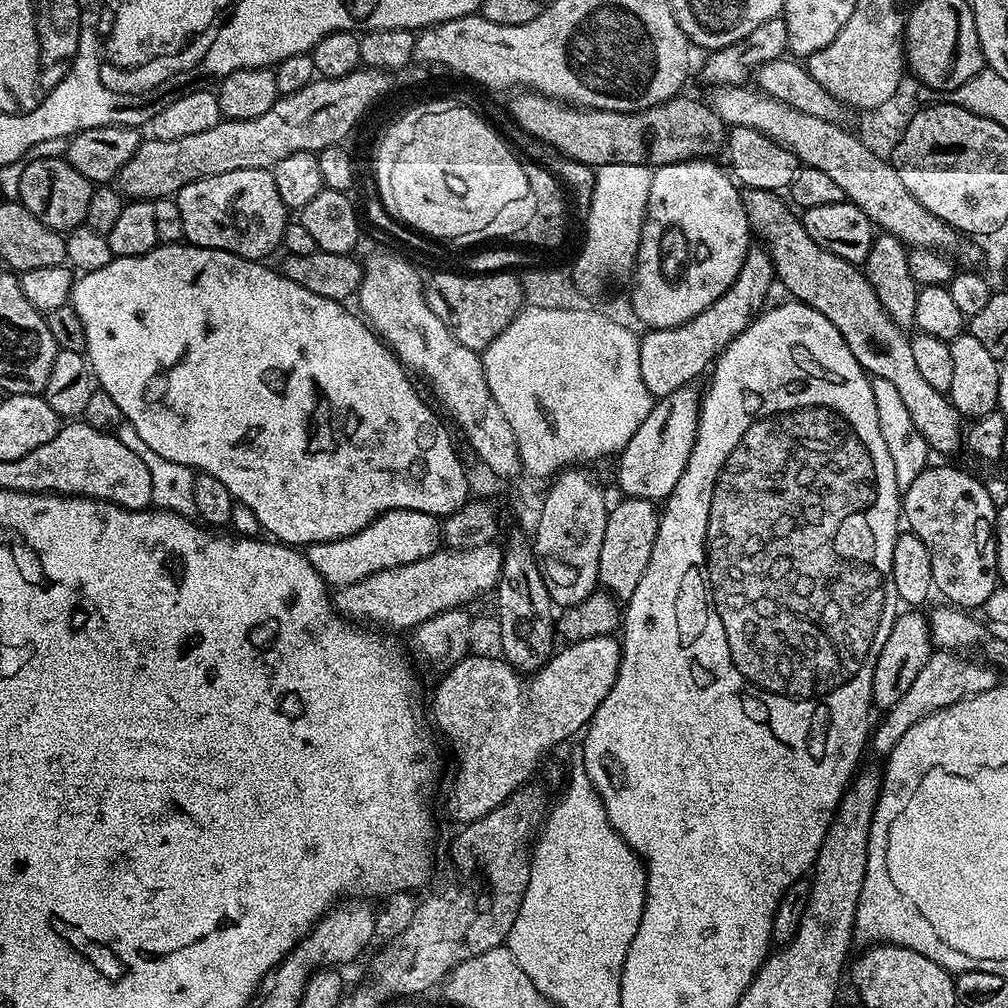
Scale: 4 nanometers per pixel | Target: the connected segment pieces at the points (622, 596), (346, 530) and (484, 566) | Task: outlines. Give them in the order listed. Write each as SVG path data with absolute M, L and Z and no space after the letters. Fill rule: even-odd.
M629 496L611 509L606 522L606 534L602 534L602 554L598 562L598 580L617 601L627 602L634 594L642 574L646 574L646 562L650 562L650 550L654 550L654 538L658 538L660 512L651 500Z
M181 242L179 244L160 244L152 248L141 256L117 256L102 270L90 270L89 272L77 275L72 286L72 299L70 305L82 318L82 330L86 330L86 346L84 352L88 367L92 369L92 375L98 388L105 391L113 398L118 410L121 411L123 419L134 430L138 430L138 435L142 437L142 442L154 450L154 454L162 454L162 458L170 458L170 462L178 462L182 466L195 470L205 476L218 478L226 490L230 490L233 501L237 504L250 506L254 514L258 514L258 522L265 533L269 532L273 541L281 544L291 544L293 546L307 546L309 544L321 544L327 540L341 540L358 530L365 528L370 522L374 522L384 512L390 510L414 510L415 512L425 512L437 518L452 516L463 508L470 499L468 493L468 476L464 473L464 464L460 461L458 453L452 449L452 436L448 433L448 428L432 413L432 408L416 393L414 385L408 381L409 373L399 356L380 339L379 335L355 311L347 312L345 305L338 300L322 298L322 294L310 294L310 290L305 290L303 286L298 286L298 282L290 282L290 278L284 276L283 271L267 268L267 263L258 260L247 260L241 256L230 254L226 250L214 250L213 248L199 248L197 244Z
M496 542L473 548L437 550L418 562L375 572L353 584L337 587L334 607L341 616L352 622L369 620L384 628L415 630L422 622L438 614L468 606L464 604L478 599L483 592L491 593L500 580L503 568L504 554L501 545Z

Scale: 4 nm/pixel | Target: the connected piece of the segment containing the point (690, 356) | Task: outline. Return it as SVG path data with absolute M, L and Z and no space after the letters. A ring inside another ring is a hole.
M749 247L742 270L738 270L738 278L734 278L730 290L726 290L722 298L714 298L714 302L690 318L690 322L673 328L654 328L640 336L638 367L642 369L642 382L646 382L646 390L650 390L653 398L674 394L674 390L692 384L695 376L704 371L705 375L713 367L716 357L760 315L765 307L764 299L776 280L776 271L767 247L759 247Z

